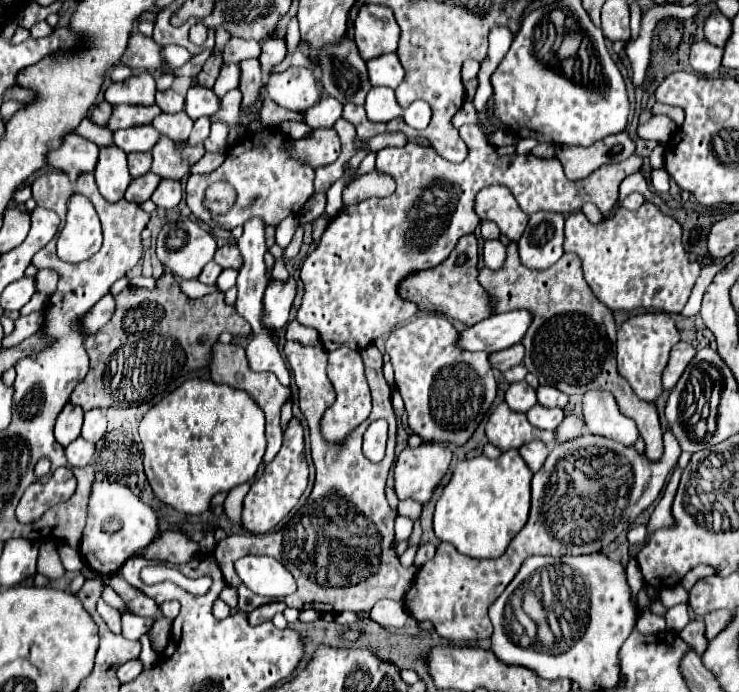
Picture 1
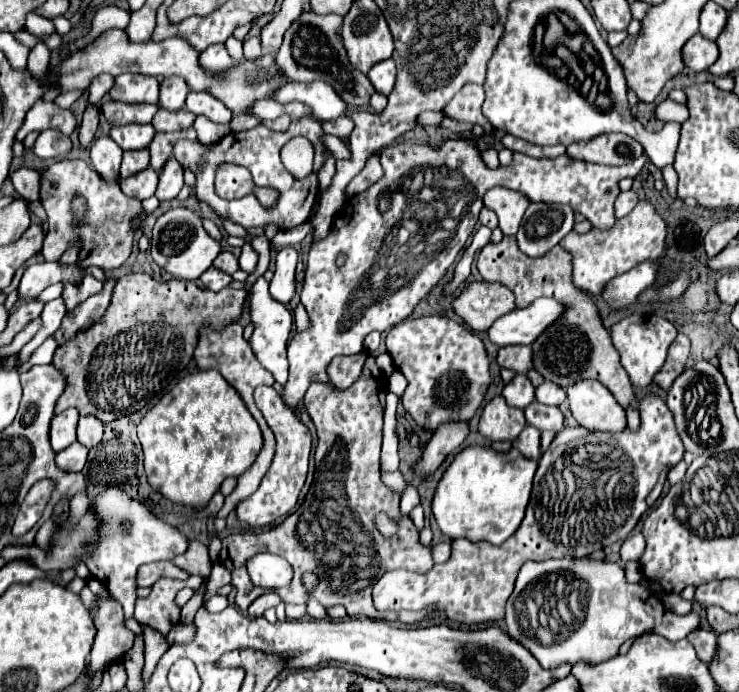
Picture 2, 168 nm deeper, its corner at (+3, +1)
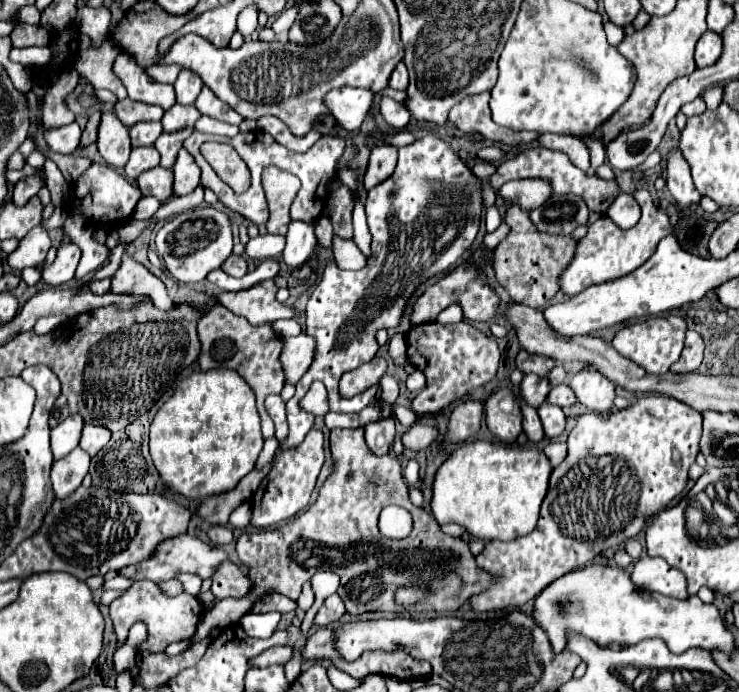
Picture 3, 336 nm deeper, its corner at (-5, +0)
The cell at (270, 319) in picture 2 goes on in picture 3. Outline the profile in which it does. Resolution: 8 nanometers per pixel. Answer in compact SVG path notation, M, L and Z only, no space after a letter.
M305 333L294 337L283 337L281 365L283 365L285 381L289 385L297 385L297 381L309 369L313 361L313 349L315 349L315 339L306 336Z

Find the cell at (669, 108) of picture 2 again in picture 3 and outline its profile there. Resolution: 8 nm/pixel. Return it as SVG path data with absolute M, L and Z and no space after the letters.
M695 99L695 101L691 101L691 103L687 103L687 105L683 105L681 107L681 111L687 115L687 117L693 117L693 115L701 115L703 111L705 111L705 103L703 103L703 99Z

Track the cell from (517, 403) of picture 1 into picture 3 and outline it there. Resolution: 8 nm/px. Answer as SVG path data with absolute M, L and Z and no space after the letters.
M525 375L519 385L521 399L531 407L539 407L547 399L549 391L551 391L549 381L543 377L537 377L537 375Z

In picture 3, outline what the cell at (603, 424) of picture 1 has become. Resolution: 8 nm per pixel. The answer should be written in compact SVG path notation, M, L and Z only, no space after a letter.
M575 371L571 375L569 387L575 391L577 401L595 413L611 413L615 411L615 385L607 381L599 371Z

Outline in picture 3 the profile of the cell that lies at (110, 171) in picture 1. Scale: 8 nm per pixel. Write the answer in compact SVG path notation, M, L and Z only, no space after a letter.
M103 113L97 147L105 163L115 169L125 167L125 163L129 161L129 153L131 153L129 133L127 127L115 117L115 113Z

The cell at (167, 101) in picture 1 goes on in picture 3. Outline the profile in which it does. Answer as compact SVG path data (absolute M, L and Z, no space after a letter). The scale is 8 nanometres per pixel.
M183 69L175 81L175 95L179 105L191 105L195 103L199 91L203 89L203 81L199 75L195 75L189 69Z

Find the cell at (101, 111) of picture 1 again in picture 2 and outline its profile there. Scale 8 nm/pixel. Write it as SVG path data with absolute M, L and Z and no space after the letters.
M87 106L85 114L83 114L83 122L79 126L79 140L85 148L89 148L89 144L93 142L97 124L99 124L99 110L95 106Z

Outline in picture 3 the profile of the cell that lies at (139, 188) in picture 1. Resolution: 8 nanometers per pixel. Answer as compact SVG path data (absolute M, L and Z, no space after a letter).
M163 167L149 169L147 173L139 175L137 185L139 185L139 191L143 195L153 195L153 197L157 197L163 203L165 199L171 197L173 171L171 169L163 169Z

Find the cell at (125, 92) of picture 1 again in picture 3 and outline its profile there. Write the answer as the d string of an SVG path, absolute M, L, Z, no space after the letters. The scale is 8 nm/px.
M119 53L113 63L113 71L123 81L129 99L159 105L163 109L169 109L175 103L173 85L163 85L153 81L131 55Z

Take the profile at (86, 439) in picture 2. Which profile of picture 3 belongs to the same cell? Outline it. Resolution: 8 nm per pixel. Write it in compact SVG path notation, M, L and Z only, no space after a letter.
M85 425L79 447L93 457L109 443L109 439L111 439L111 431L109 429L105 429L101 425Z

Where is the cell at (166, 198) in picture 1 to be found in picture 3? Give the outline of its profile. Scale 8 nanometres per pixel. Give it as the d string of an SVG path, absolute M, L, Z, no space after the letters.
M185 149L179 151L175 167L173 167L173 173L175 173L175 183L173 183L173 195L175 197L187 195L199 185L199 173L201 171L195 165L193 157Z

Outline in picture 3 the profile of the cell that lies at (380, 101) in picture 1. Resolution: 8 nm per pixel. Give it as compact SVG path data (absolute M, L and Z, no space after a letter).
M383 97L383 99L381 99L379 111L381 111L383 119L385 119L391 127L397 127L397 129L407 127L409 121L411 121L411 113L407 113L407 109L405 109L401 103L393 101L391 97Z

